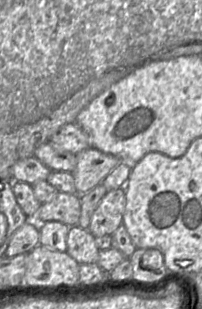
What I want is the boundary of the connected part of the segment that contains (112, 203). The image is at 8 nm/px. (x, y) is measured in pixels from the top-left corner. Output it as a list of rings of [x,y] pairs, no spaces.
[[[124,188],[108,190],[93,212],[88,230],[94,237],[112,235],[123,223],[125,205]]]

